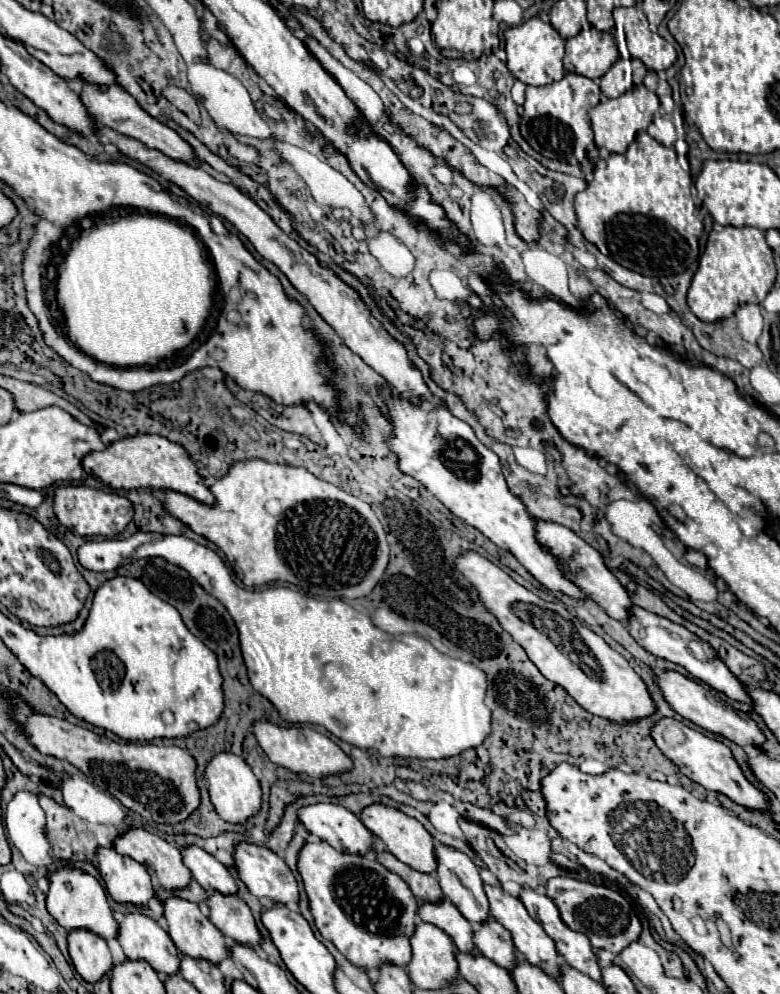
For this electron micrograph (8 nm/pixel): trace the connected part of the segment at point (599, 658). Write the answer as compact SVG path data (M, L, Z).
M477 552L459 556L457 568L479 590L479 598L487 610L527 652L529 660L541 670L541 674L563 686L587 712L619 724L637 722L655 714L655 702L651 700L641 676L601 636L583 626L577 618L571 618L563 604L541 600Z

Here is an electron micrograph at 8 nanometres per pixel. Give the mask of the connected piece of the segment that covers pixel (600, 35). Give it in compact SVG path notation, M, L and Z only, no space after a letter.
M589 26L577 36L567 38L563 66L567 72L597 80L611 68L617 58L619 50L613 34Z

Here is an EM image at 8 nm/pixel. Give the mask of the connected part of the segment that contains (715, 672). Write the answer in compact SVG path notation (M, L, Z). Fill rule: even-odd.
M633 606L633 614L631 614L631 620L629 620L629 632L653 656L669 660L673 664L679 664L691 676L695 676L701 682L709 684L711 688L723 692L731 700L739 700L739 702L751 704L751 696L749 696L745 684L723 664L723 660L719 660L719 656L715 654L715 650L707 642L699 640L687 628L683 628L683 626L679 626L679 624L663 618L663 616L655 616L655 614L639 608L639 606Z

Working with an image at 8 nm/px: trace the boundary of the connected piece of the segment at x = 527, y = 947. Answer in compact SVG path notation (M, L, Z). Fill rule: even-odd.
M485 884L485 892L487 892L487 898L489 898L489 912L491 912L491 916L493 916L501 926L505 926L505 928L511 932L513 944L515 944L515 948L521 952L521 956L523 956L527 962L531 962L531 964L543 968L549 976L557 978L561 956L559 956L559 952L557 952L557 948L555 948L555 942L543 932L541 924L535 922L535 920L527 914L527 910L525 910L525 906L521 904L521 900L515 898L515 896L511 896L507 890L503 890L503 886Z

